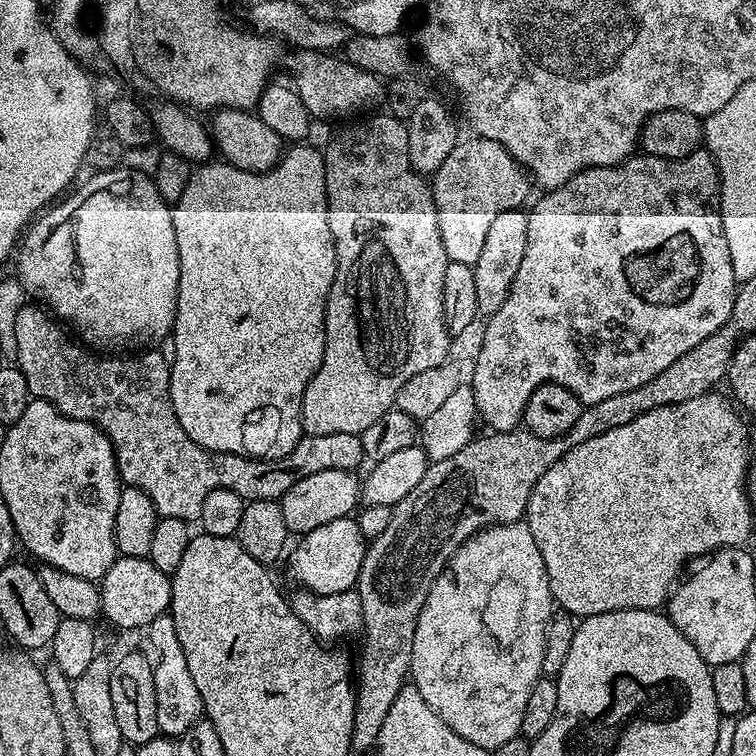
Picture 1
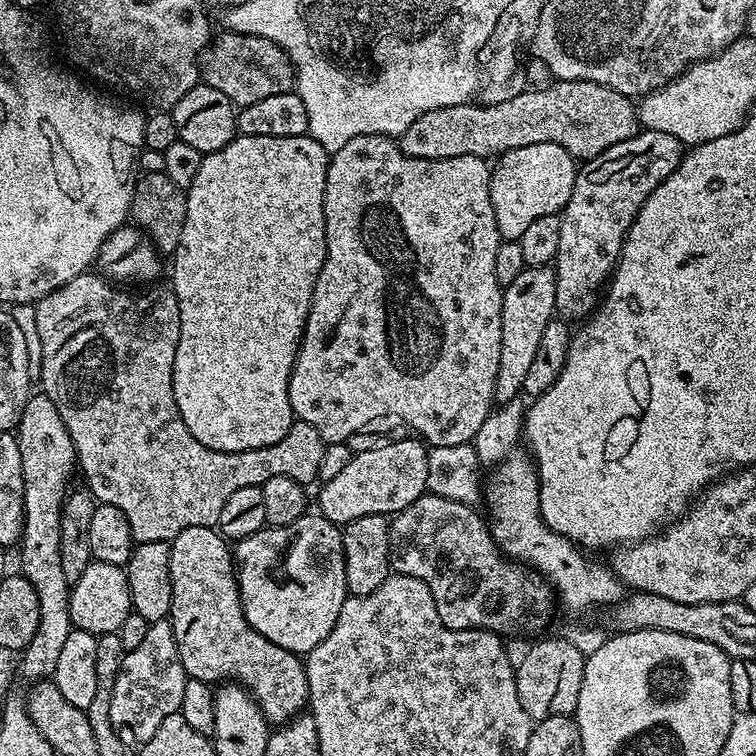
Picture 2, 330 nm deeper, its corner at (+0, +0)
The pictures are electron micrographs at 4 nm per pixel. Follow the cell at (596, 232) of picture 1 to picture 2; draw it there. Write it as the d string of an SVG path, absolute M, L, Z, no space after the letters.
M641 130L626 138L626 142L618 142L618 146L610 146L610 150L579 165L570 202L566 202L564 211L559 213L562 231L554 267L556 311L561 317L579 321L595 309L598 293L616 267L638 210L642 210L646 198L670 178L685 151L685 145L674 138L674 134Z

